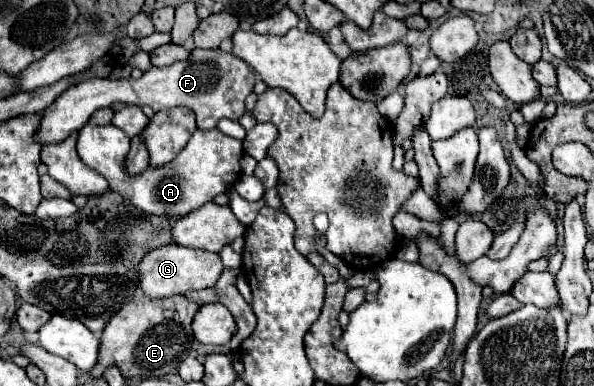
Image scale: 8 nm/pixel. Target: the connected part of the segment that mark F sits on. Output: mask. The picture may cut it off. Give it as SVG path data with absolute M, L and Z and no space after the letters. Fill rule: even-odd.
M193 49L185 61L177 61L171 67L151 67L139 79L87 79L71 85L57 97L57 101L45 107L37 129L37 143L41 147L47 147L63 141L73 131L79 131L81 125L89 121L91 113L101 107L109 107L115 101L123 101L127 105L149 105L153 111L181 105L195 113L199 129L213 129L223 117L239 121L239 117L245 113L245 97L253 91L253 85L253 69L239 57L233 57L233 53ZM213 59L217 81L213 81Z

